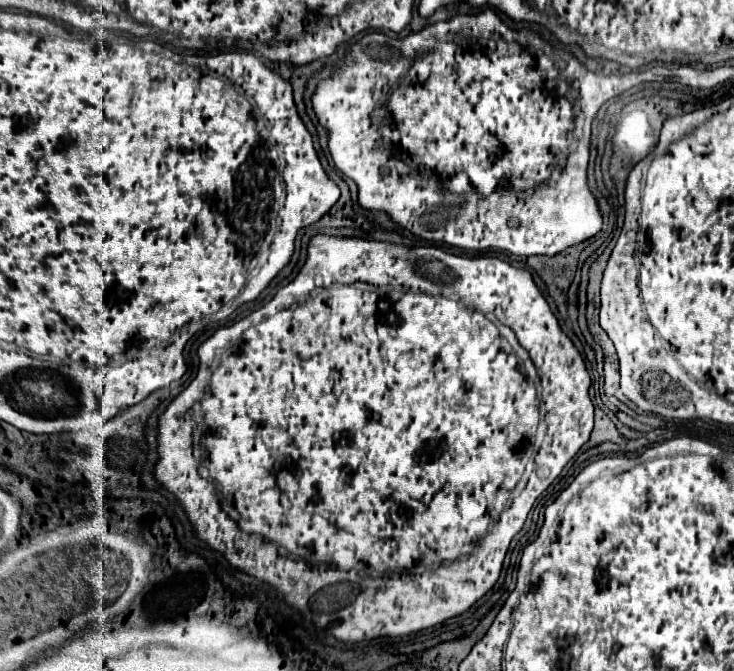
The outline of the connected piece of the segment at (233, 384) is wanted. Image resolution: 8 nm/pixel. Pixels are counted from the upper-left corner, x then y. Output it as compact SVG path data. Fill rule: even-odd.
M314 235L314 237L312 237L312 239L310 239L310 243L308 243L308 259L306 259L306 263L304 263L304 267L302 267L302 271L300 271L300 273L298 273L298 275L296 275L296 277L294 277L294 279L292 279L292 281L290 281L290 282L288 282L288 283L287 283L287 284L285 284L285 285L283 285L283 286L282 286L282 287L280 287L280 289L279 289L279 290L278 290L278 291L277 291L277 293L276 293L276 294L275 294L275 295L274 295L274 297L273 297L273 298L272 298L272 299L271 299L271 300L270 300L270 301L269 301L269 302L268 302L268 303L267 303L267 304L265 304L265 305L264 305L264 308L263 308L263 309L258 309L258 311L256 311L256 315L257 315L257 316L256 316L256 318L254 318L254 319L251 319L251 318L248 318L248 319L246 319L246 318L245 318L245 320L244 320L244 319L243 319L243 320L239 320L239 321L236 321L236 322L238 322L238 323L235 323L235 324L233 324L233 325L229 325L229 326L227 326L227 325L226 325L226 326L223 326L223 327L221 327L221 328L219 328L219 329L218 329L218 330L217 330L217 331L216 331L216 332L215 332L215 334L213 334L213 335L212 335L212 336L211 336L211 337L209 337L209 338L208 338L208 339L207 339L207 341L204 341L204 342L203 342L203 343L202 343L202 344L201 344L201 345L200 345L200 347L199 347L199 348L198 348L198 351L197 351L197 354L198 354L198 357L199 357L199 360L200 360L200 363L199 363L199 367L198 367L198 372L197 372L197 375L196 375L196 377L195 377L195 378L194 378L194 379L193 379L193 380L192 380L192 381L191 381L191 383L190 383L190 384L189 384L189 386L188 386L188 387L187 387L187 388L186 388L186 389L185 389L185 390L184 390L184 391L182 391L182 392L181 392L181 393L180 393L180 394L179 394L179 395L178 395L178 396L177 396L177 397L175 397L175 398L174 398L174 399L173 399L173 400L172 400L172 401L171 401L171 402L170 402L170 404L169 404L169 405L168 405L168 407L167 407L167 408L166 408L166 410L165 410L165 412L164 412L164 413L163 413L163 414L162 414L162 415L161 415L161 416L160 416L160 418L159 418L159 421L158 421L158 432L159 432L159 435L158 435L158 459L156 459L156 461L154 461L154 467L152 467L152 477L154 477L154 479L156 479L156 481L158 481L158 483L160 483L160 485L162 485L162 487L164 487L164 489L166 489L166 491L170 491L170 493L172 493L172 495L174 495L174 497L176 497L176 501L178 501L178 505L180 505L180 507L182 507L182 509L184 509L184 511L186 511L186 517L188 517L188 521L190 521L190 525L192 525L192 529L194 529L194 533L196 533L196 537L198 537L198 539L200 539L200 541L204 541L204 543L208 543L208 547L212 547L212 549L214 549L214 551L220 551L220 553L222 553L222 555L224 555L224 557L226 557L226 559L228 559L228 563L230 563L230 565L232 565L232 567L234 567L234 569L238 569L238 571L242 571L242 573L246 573L246 575L250 575L250 577L256 577L256 579L260 579L260 581L264 581L264 583L268 583L268 585L272 585L272 587L274 587L274 589L276 589L276 593L278 593L278 597L280 597L280 599L284 599L284 601L286 601L286 605L288 605L288 607L292 607L292 609L296 609L296 611L302 611L302 617L304 617L304 619L306 619L306 621L310 621L310 623L314 623L314 625L316 625L316 627L328 627L328 629L330 629L330 631L328 631L328 633L330 633L330 635L332 635L332 637L334 637L334 639L338 639L338 641L342 641L342 643L360 643L360 641L372 641L372 639L380 639L380 637L406 637L406 635L412 635L412 633L418 633L418 631L422 631L422 629L430 629L430 627L434 627L434 625L438 625L438 623L442 623L442 621L446 621L446 619L452 619L452 617L458 617L458 615L462 615L462 613L466 613L466 611L468 611L468 609L470 609L470 607L472 607L472 605L474 605L474 603L476 603L476 601L478 601L478 599L480 599L480 597L482 597L482 595L484 595L484 593L486 593L486 591L490 591L490 589L492 589L492 587L494 587L494 583L496 583L496 581L498 581L498 575L500 575L500 571L502 571L502 563L504 563L504 557L506 557L506 551L508 551L508 545L510 545L510 541L512 541L512 537L514 537L514 535L516 535L516 533L518 533L518 531L520 531L520 529L522 529L522 525L524 525L524 521L526 521L526 520L527 520L527 517L528 517L528 511L530 511L530 507L532 507L532 503L534 503L534 501L536 501L536 497L538 497L538 495L540 495L540 493L542 493L542 491L544 491L544 489L546 489L546 487L548 487L548 485L550 485L550 483L552 483L552 481L554 481L554 479L556 479L556 477L558 477L558 475L560 475L560 471L562 471L562 469L564 469L564 465L566 465L566 463L568 463L568 461L570 461L570 459L572 459L572 457L574 457L574 455L576 455L576 453L578 453L578 449L580 449L580 447L582 447L582 445L584 445L584 443L586 443L586 441L588 441L588 439L590 439L590 431L592 431L592 427L594 427L594 405L592 405L592 401L590 401L590 397L588 397L588 387L590 387L590 375L588 375L588 371L586 371L586 363L584 363L584 359L582 359L582 355L580 355L580 353L578 353L578 349L576 349L576 347L574 347L574 343L572 343L572 341L570 341L570 339L568 339L568 337L566 337L566 333L564 333L564 331L562 331L562 329L560 329L560 325L558 325L558 321L556 321L556 317L554 317L554 315L552 315L552 311L550 311L550 307L548 307L548 303L546 303L546 299L544 299L544 295L542 295L542 293L540 293L540 289L538 289L538 287L536 287L536 283L534 283L534 281L532 281L532 275L530 275L530 273L528 273L528 271L522 271L522 269L516 269L516 267L512 267L512 265L508 265L508 263L504 263L504 261L500 261L500 259L496 259L496 257L460 257L460 255L452 255L452 253L449 253L449 252L447 252L447 251L446 251L446 250L445 250L445 249L444 249L444 248L442 248L442 247L436 247L436 246L435 246L435 247L434 247L434 246L432 246L432 245L427 245L427 246L421 246L421 247L410 247L410 245L398 245L398 243L390 243L390 241L374 241L374 239L364 239L364 237L332 237L332 235ZM494 322L501 322L501 323L502 323L502 324L503 324L503 323L504 323L504 325L508 325L508 327L510 327L510 329L512 329L512 331L514 331L514 333L516 333L516 335L515 335L515 336L516 336L516 337L518 337L518 341L520 341L520 345L522 345L522 347L524 347L524 349L528 349L528 353L530 353L530 357L532 357L532 360L531 360L531 359L530 359L530 357L529 357L529 355L528 355L528 354L527 354L527 357L526 357L526 359L525 359L525 360L524 360L524 362L523 362L523 366L524 366L524 368L525 368L525 369L522 369L522 367L520 367L520 359L518 359L518 357L516 357L516 355L508 355L508 351L504 351L504 339L503 339L503 338L501 338L501 337L500 337L500 336L499 336L499 333L498 333L498 330L497 330L497 326L496 326L496 325L494 325ZM228 344L232 344L232 347L230 347L230 349L228 349L228 351L230 351L230 353L228 353L228 355L226 355L226 357L224 357L224 361L222 361L222 363L220 363L220 367L218 367L218 369L216 369L216 371L214 371L214 373L212 373L212 370L211 370L211 369L210 369L210 366L211 366L211 363L212 363L212 358L211 358L211 357L212 357L212 356L217 356L217 355L218 355L218 356L220 356L220 355L221 355L221 351L222 351L222 350L224 350L224 349L226 349L226 346L227 346L227 345L228 345ZM538 375L540 375L540 381L542 381L542 385L544 385L544 399L542 399L542 401L544 401L544 407L546 407L546 423L548 423L548 431L546 431L546 437L544 437L544 441L542 441L542 445L540 445L540 449L538 449L538 453L536 453L536 469L534 469L534 465L533 465L533 463L532 463L532 464L530 464L530 457L532 457L532 451L534 451L534 445L532 445L532 441L534 441L534 437L536 437L536 425L538 425L538 401L536 401L536 385L534 385L534 382L535 382L535 383L536 383L536 384L537 384L537 393L538 393L538 396L539 396L539 397L540 397L540 398L541 398L541 397L542 397L542 391L543 391L543 388L542 388L542 386L541 386L541 383L540 383L540 381L539 381L539 378L538 378ZM199 401L200 401L200 407L202 407L202 421L200 421L200 423L202 423L202 425L204 425L204 427L206 427L206 429L208 429L208 435L204 435L204 437L202 437L202 439L200 439L200 451L202 451L202 467L204 467L204 469L206 469L206 471L208 471L208 479L210 479L210 481L212 481L212 483L214 483L214 487L216 487L216 491L218 491L218 493L220 493L220 497L222 497L222 501L228 501L228 497L230 497L230 493L232 493L232 503L234 503L234 507L236 507L236 509L238 509L238 513L240 513L240 521L242 521L242 523L244 523L244 527L252 527L252 531L250 531L250 533L252 533L252 535L258 535L258 537L250 537L250 533L242 533L242 531L240 531L240 529L238 529L238 525L234 525L234 523L232 523L232 521L230 521L230 519L228 519L228 517L226 517L226 513L222 513L222 511L220 511L220 509L218 509L218 497L214 497L214 487L212 487L212 485L210 485L210 481L206 481L206 479L200 479L200 477L198 477L198 473L196 473L196 469L198 469L198 467L200 467L200 465L201 465L201 463L200 463L200 461L198 461L198 459L197 459L197 458L196 458L196 457L195 457L195 456L194 456L194 454L193 454L193 439L192 439L192 434L193 434L193 431L194 431L194 429L195 429L195 428L196 428L196 427L197 427L197 424L198 424L198 423L197 423L197 422L195 422L195 421L194 421L194 420L193 420L193 416L194 416L194 411L193 411L193 406L194 406L194 404L195 404L195 403L196 403L196 402L199 402ZM260 537L262 537L262 539L266 539L266 541L268 541L268 543L272 543L272 545L274 545L274 547L284 547L284 549L286 549L286 551L288 551L288 553L292 553L292 555L296 555L296 557L300 557L300 559L308 559L308 561L318 561L318 563L324 563L324 565L310 565L310 563L294 563L294 557L286 557L286 555L284 555L284 557L282 557L282 555L280 555L280 549L270 549L270 545L268 545L268 543L266 543L266 541L262 541L262 539L260 539ZM362 565L364 565L364 567L368 567L368 569L370 569L370 571L376 571L376 573L384 573L384 571L392 571L392 573L396 573L396 575L408 575L408 577L406 577L406 581L402 581L402 579L400 579L400 581L392 581L392 579L384 579L384 577L372 577L372 587L370 587L370 575L368 575L368 573L346 573L346 571L350 571L350 569L358 569L358 567L362 567ZM328 615L334 615L334 619L332 619L332 627L330 627L330 619L326 619L326 617L328 617Z

